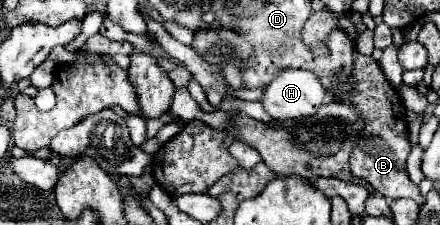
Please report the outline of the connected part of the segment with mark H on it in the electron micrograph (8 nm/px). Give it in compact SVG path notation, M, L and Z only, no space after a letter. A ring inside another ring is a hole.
M281 69L265 87L263 107L273 119L301 119L315 115L327 91L311 71Z

